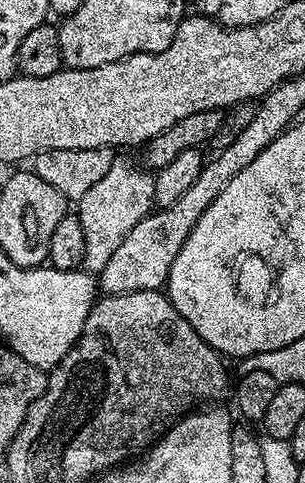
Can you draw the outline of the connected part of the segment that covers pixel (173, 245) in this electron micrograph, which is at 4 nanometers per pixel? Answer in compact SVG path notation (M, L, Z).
M243 126L236 135L236 139L216 159L206 162L203 172L197 176L193 186L184 195L177 197L173 206L148 213L142 216L139 223L133 225L131 232L117 246L109 261L105 262L103 271L98 272L97 287L99 291L103 290L104 296L124 295L134 291L157 291L166 284L173 261L201 213L217 197L217 193L221 193L221 189L229 181L233 181L233 177L241 173L241 169L245 169L245 165L256 159L274 140L271 135L251 135L251 131L246 131Z

